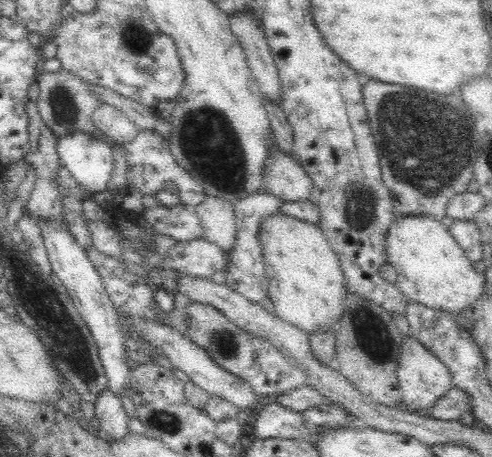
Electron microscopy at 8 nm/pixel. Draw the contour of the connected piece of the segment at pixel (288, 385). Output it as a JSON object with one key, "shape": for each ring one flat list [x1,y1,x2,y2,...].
{"shape":[[191,301,186,306,186,317,187,336,201,346,220,368,243,379,261,399,266,396,279,396,305,385,305,373,289,364,287,358,273,343,239,328,224,315,224,312,210,304]]}

